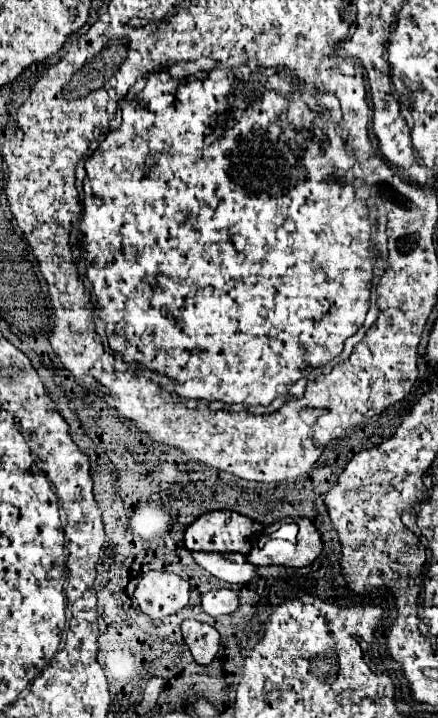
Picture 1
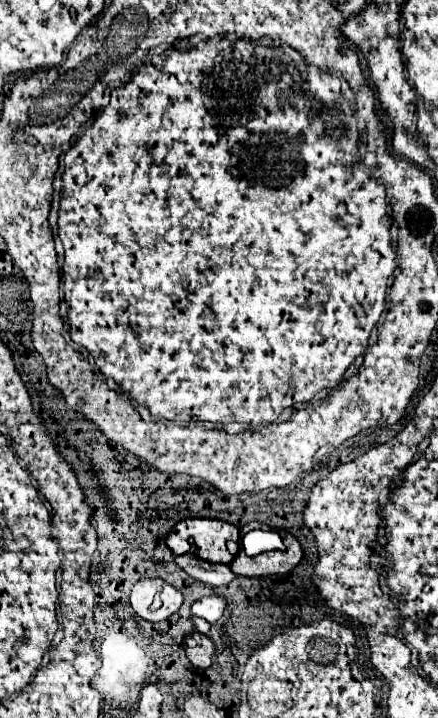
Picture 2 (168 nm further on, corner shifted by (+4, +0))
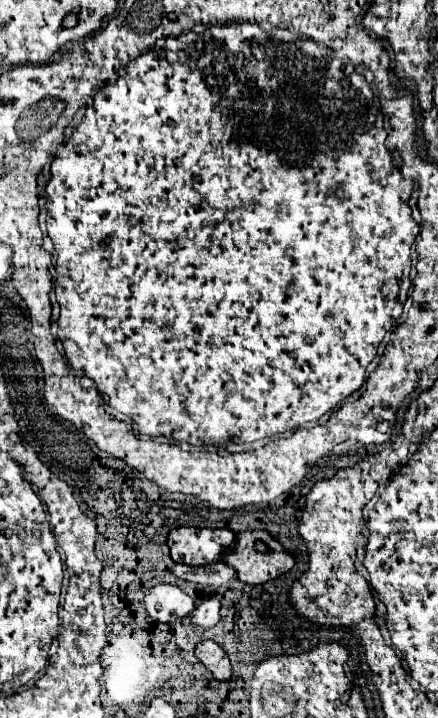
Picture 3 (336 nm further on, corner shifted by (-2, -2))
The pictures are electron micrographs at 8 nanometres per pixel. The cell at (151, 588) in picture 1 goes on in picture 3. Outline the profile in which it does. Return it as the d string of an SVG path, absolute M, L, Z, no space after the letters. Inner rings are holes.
M159 583L145 595L145 611L159 623L181 623L195 609L195 601L177 585Z

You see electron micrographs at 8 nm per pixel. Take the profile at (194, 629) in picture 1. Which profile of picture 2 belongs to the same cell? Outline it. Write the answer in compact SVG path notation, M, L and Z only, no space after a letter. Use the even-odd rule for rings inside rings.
M191 633L185 637L185 653L187 653L187 659L199 667L199 669L207 669L211 667L213 663L213 655L215 655L215 645L213 641L207 637L207 635L201 635L201 633Z

